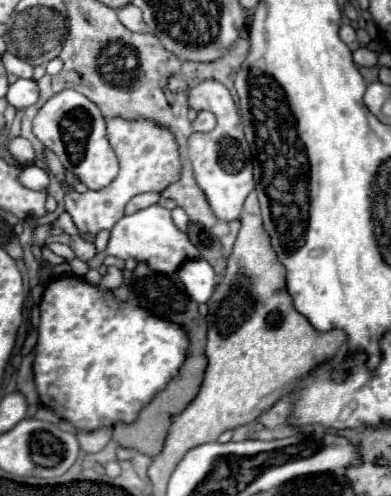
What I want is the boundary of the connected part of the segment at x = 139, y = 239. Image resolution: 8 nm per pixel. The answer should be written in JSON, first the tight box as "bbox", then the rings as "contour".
{"bbox":[105,204,199,274],"contour":[[[153,204],[149,208],[137,210],[131,216],[123,216],[111,230],[109,246],[105,254],[117,256],[117,258],[135,258],[137,262],[145,262],[151,270],[161,274],[173,274],[185,260],[193,260],[193,256],[199,256],[199,250],[191,244],[185,232],[181,232],[173,220],[171,210],[161,208],[161,204]]]}

